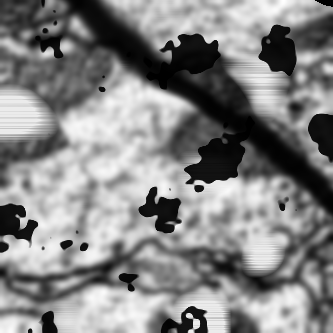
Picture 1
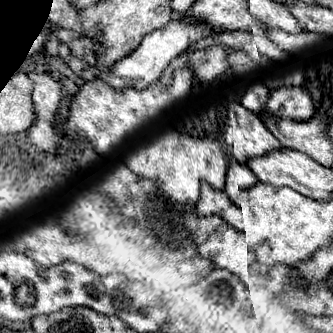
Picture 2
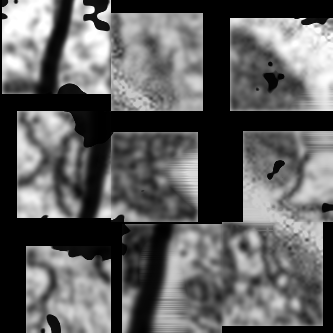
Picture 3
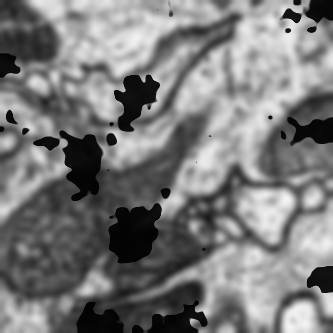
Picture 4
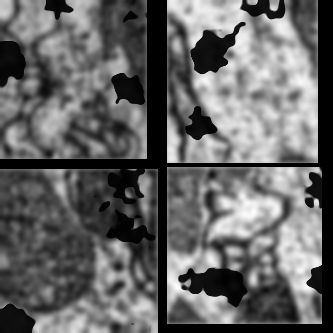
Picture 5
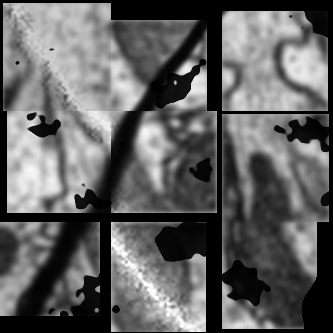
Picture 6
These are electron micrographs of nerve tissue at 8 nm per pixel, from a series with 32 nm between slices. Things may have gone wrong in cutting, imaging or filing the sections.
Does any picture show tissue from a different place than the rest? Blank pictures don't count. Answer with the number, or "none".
2

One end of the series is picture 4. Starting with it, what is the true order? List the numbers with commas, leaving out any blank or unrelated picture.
4, 6, 5, 3, 1

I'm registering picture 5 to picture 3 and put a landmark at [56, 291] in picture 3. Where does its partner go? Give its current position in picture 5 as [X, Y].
[290, 217]

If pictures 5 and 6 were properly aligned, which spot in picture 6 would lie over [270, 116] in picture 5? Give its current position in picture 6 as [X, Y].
[109, 103]

